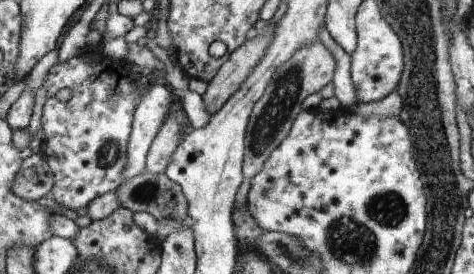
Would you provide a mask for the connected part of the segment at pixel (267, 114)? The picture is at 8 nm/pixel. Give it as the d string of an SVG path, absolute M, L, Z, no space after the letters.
M317 41L303 47L291 57L291 61L279 67L274 82L267 87L266 94L255 104L248 122L248 130L245 133L245 157L243 157L244 182L238 191L236 209L247 209L253 178L263 171L267 160L289 137L295 120L302 113L301 105L305 97L309 97L311 93L319 93L325 85L329 85L335 77L337 66L335 55L321 41Z

